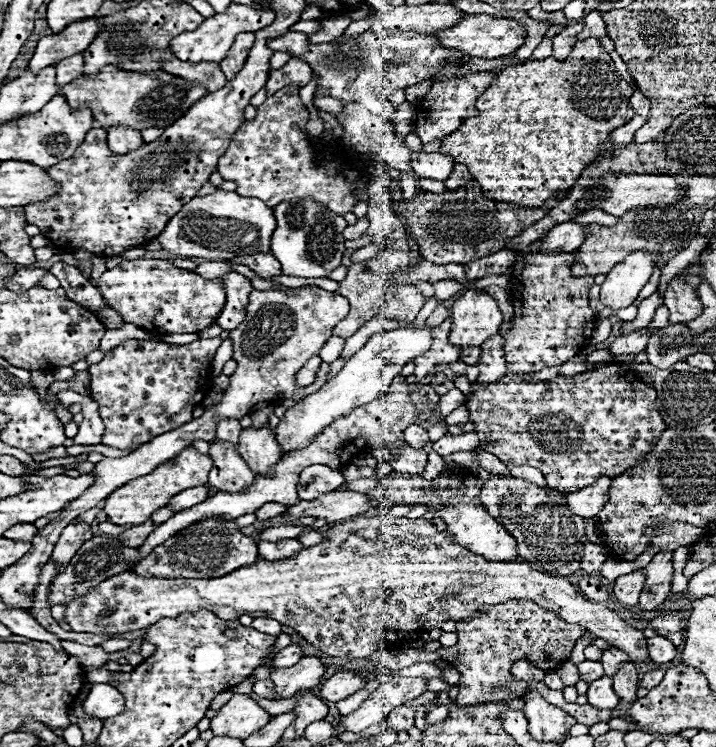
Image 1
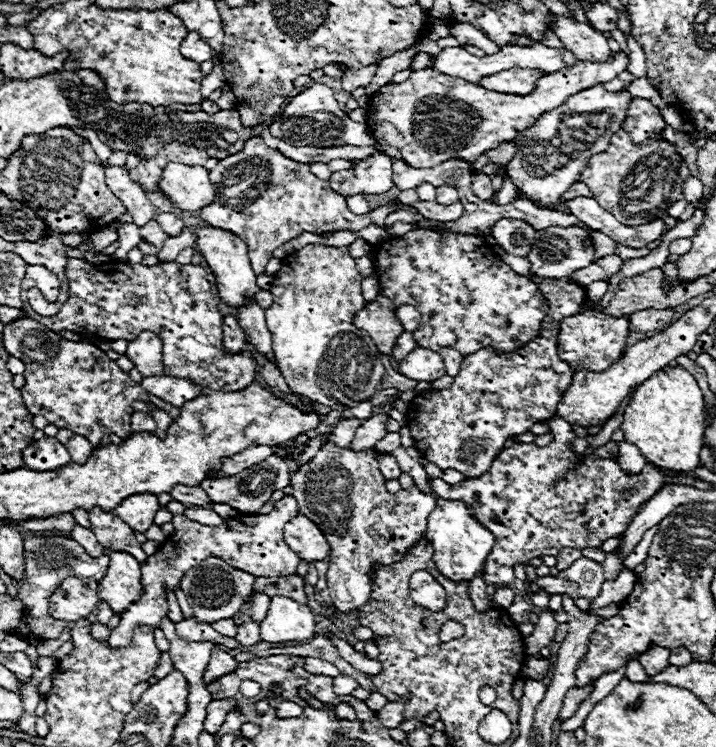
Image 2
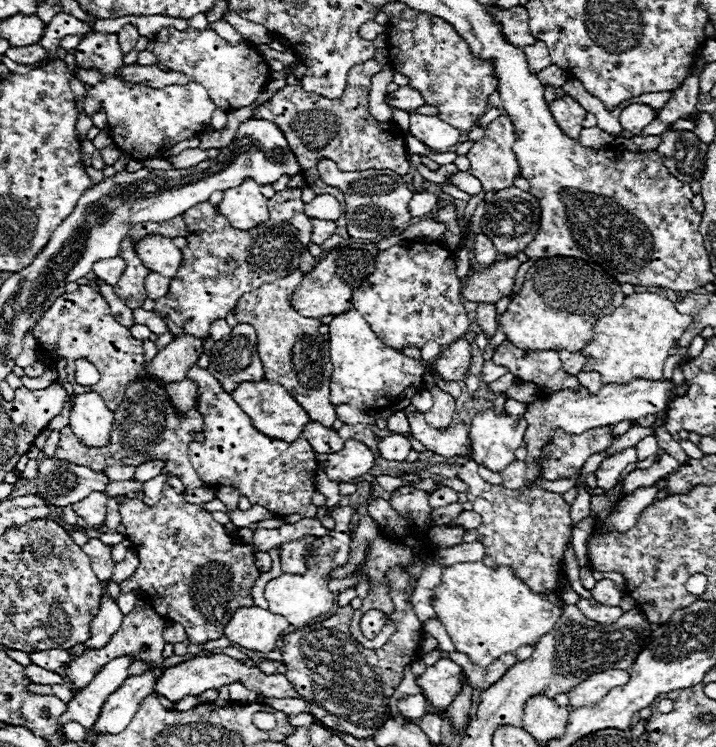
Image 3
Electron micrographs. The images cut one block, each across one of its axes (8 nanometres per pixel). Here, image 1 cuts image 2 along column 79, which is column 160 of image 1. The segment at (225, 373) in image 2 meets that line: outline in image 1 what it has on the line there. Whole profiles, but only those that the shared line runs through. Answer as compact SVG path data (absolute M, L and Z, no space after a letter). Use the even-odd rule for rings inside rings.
M158 258L122 260L116 268L110 268L100 276L98 288L124 322L136 324L152 334L199 332L216 322L226 302L224 284L218 278L206 280L196 272L176 268L170 260Z

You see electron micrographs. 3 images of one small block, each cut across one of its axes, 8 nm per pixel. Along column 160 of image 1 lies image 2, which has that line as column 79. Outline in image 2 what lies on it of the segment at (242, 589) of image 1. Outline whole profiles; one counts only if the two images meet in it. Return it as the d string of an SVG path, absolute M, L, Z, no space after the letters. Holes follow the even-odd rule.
M66 578L50 596L50 614L58 620L86 618L98 604L98 580L94 578Z

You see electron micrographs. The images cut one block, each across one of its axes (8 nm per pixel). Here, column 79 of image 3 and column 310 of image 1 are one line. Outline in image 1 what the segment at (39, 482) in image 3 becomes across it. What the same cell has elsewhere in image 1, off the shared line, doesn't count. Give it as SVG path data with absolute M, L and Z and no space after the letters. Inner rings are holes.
M312 464L302 470L300 482L298 482L298 496L300 500L308 498L320 498L320 494L326 494L328 490L336 490L346 480L340 474L340 470L328 468L324 464Z

